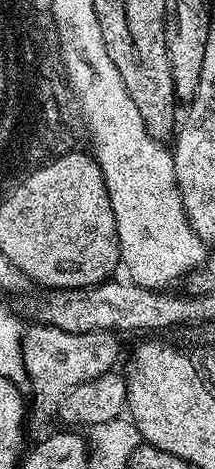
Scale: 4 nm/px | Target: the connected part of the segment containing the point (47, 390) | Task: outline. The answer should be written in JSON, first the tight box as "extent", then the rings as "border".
{"extent":[23,325,119,425],"border":[[[28,325],[23,331],[23,368],[26,381],[31,382],[31,398],[29,394],[30,421],[32,418],[37,425],[45,425],[50,418],[56,417],[63,397],[70,390],[97,376],[112,373],[116,369],[115,361],[119,358],[119,338],[118,333],[109,330],[94,330],[93,332],[78,334],[77,332],[63,332],[61,328],[53,328],[52,326]]]}

